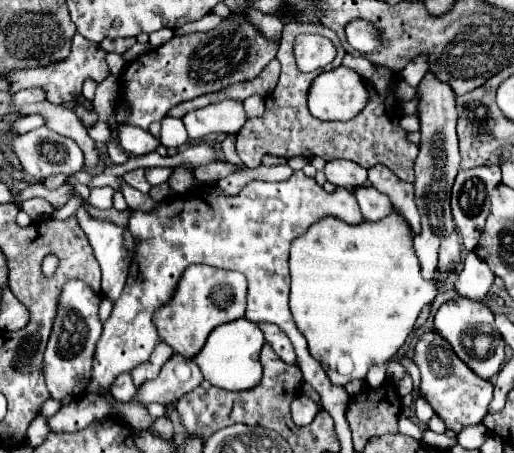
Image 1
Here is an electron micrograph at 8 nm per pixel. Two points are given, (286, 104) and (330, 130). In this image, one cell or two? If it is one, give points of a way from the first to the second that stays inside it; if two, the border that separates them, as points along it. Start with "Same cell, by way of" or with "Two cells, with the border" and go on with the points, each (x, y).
Same cell, by way of (301, 105), (310, 121)

